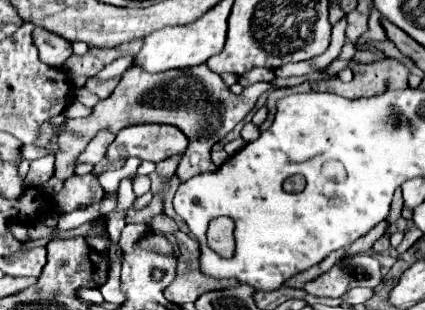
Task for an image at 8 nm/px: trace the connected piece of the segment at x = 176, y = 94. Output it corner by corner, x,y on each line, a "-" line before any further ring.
206,63
186,69
168,69
162,73
148,73
142,67
132,65
122,73
114,93
100,101
90,117
68,119
68,123
58,129
60,152
55,157
54,176
66,180
73,175
76,158
100,129
118,133
136,123
168,123
188,137
188,145
200,145
200,137
204,137
204,145
214,145
224,139
226,133
230,133
234,125
252,111
256,99
272,87
270,82
258,82
248,85
240,95
234,95
222,77
210,71

